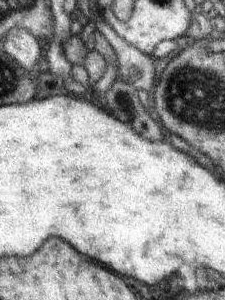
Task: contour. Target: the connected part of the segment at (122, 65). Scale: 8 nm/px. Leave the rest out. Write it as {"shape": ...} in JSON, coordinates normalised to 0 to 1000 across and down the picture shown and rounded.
{"shape":[[[440,53],[431,97],[502,160],[520,203],[524,257],[604,300],[662,303],[689,283],[689,203],[680,187],[627,177],[609,157],[547,137]]]}

